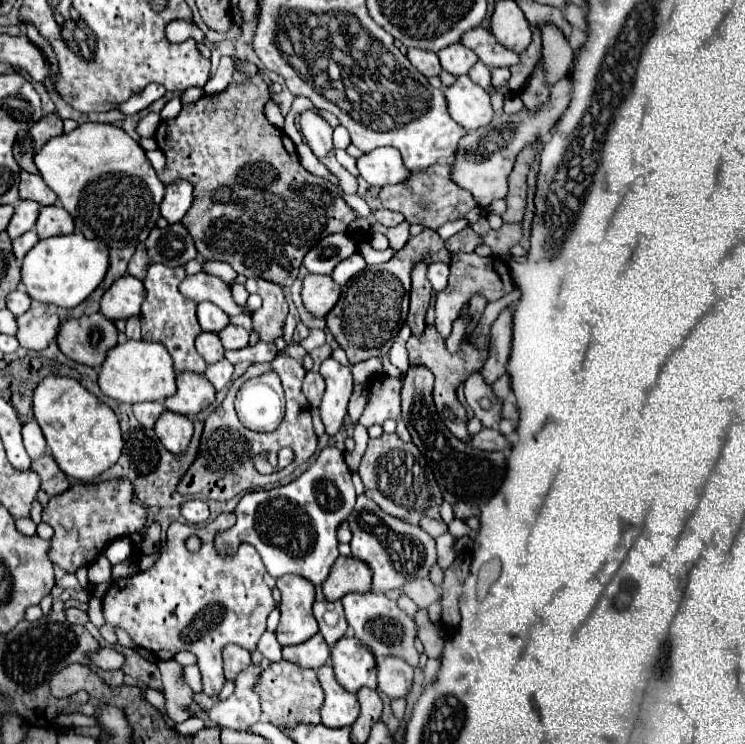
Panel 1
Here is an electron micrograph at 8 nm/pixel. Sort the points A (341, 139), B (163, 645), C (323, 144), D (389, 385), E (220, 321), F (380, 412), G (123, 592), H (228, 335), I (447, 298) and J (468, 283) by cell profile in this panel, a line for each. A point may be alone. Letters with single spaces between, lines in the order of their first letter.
A
B G
C
D F
E
H
I J

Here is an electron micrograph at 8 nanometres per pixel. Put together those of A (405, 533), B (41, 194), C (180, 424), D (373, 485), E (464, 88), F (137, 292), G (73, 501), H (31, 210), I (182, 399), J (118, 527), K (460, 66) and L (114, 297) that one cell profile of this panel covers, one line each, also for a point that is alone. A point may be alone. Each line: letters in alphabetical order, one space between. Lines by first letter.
A
B
C
D
E
F L
G J
H
I
K

